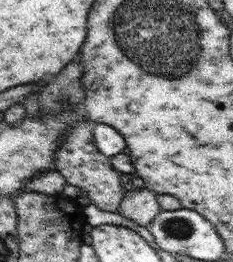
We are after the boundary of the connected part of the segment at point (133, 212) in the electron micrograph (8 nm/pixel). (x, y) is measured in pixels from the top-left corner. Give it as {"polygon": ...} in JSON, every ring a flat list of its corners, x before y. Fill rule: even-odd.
{"polygon":[[146,186,137,190,127,190,120,201,120,214,143,227,148,227,159,215,161,207,156,198,156,192]]}

